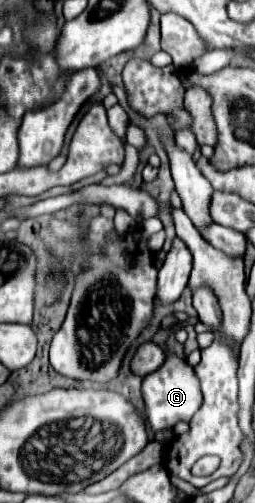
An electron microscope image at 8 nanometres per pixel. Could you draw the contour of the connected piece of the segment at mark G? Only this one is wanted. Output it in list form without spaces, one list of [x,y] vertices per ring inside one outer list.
[[[167,352],[165,362],[153,374],[147,374],[143,378],[143,400],[147,406],[147,420],[149,420],[153,432],[171,428],[179,420],[191,420],[191,416],[199,410],[199,406],[203,402],[193,366],[189,366],[183,358]]]

